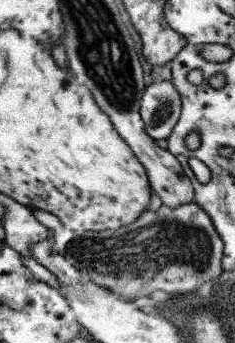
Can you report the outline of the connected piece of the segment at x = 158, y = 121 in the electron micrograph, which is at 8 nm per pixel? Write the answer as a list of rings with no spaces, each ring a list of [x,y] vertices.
[[[171,80],[153,83],[145,88],[140,114],[145,131],[154,139],[168,139],[180,118],[182,101]]]

